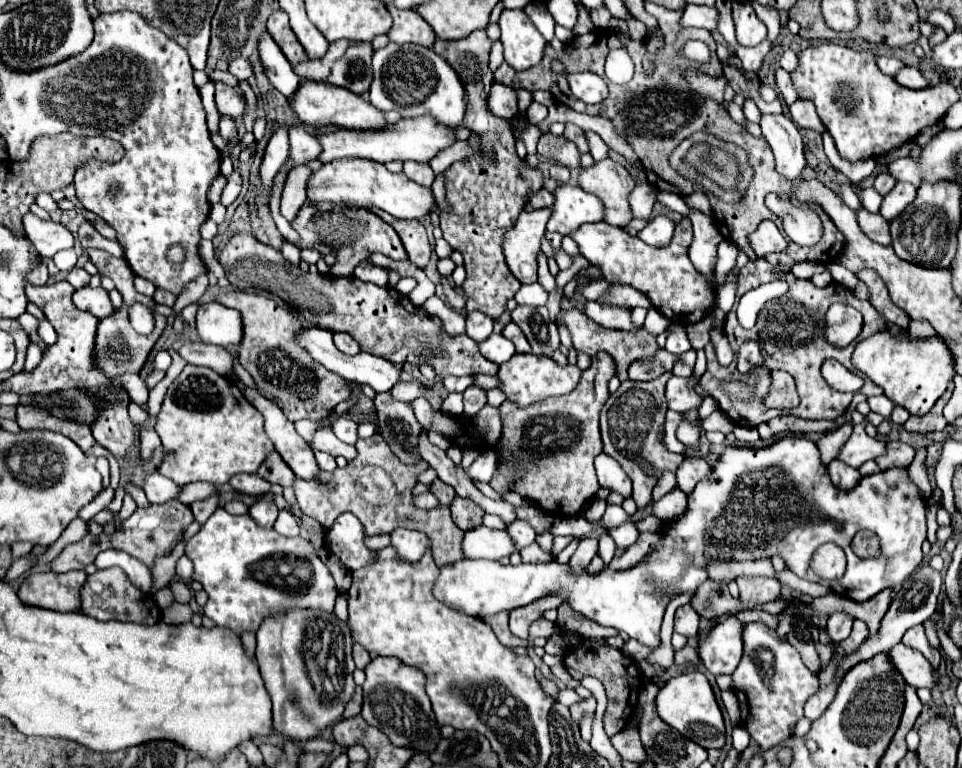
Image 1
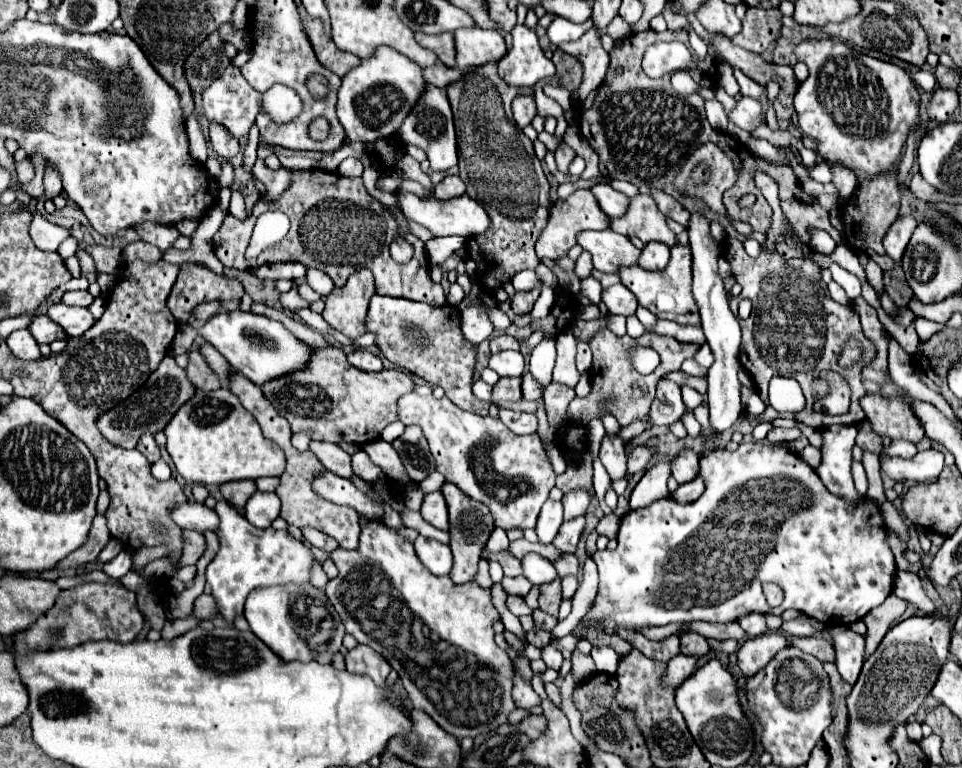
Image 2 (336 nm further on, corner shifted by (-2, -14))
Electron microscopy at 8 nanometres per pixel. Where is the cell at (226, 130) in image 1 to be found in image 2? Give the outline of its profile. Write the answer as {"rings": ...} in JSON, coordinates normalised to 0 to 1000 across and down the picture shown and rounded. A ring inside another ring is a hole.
{"rings":[[[231,211],[231,227],[229,227],[229,232],[225,237],[233,245],[233,242],[239,242],[241,234],[243,234],[243,219],[241,219],[241,214],[239,211]]]}

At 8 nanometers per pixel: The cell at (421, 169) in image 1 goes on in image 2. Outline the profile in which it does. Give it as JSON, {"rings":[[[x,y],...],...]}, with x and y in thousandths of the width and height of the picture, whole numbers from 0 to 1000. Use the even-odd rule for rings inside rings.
{"rings":[[[466,229],[457,240],[451,242],[451,255],[459,258],[459,260],[480,255],[482,250],[484,250],[484,242],[482,242],[482,237],[476,229]]]}

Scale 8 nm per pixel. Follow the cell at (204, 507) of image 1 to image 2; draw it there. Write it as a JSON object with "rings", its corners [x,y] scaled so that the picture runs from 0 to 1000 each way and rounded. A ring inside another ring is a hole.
{"rings":[[[212,693],[212,701],[214,701],[214,719],[208,724],[208,729],[206,729],[206,734],[204,734],[204,740],[206,740],[206,747],[204,747],[204,753],[202,755],[208,755],[208,758],[212,758],[212,740],[218,734],[218,729],[225,724],[225,719],[227,719],[227,701],[225,701],[225,695],[222,693]]]}

